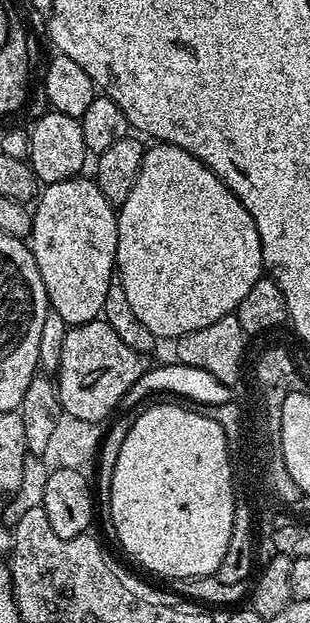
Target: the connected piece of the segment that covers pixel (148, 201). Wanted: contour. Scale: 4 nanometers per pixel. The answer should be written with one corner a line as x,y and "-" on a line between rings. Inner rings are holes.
156,142
145,149
142,164
138,168
138,176
134,180
134,188
130,188
130,196
126,196
126,200
119,206
116,223
118,224
118,244
116,245
115,273
122,284
122,289
126,292
126,301
130,304
130,308
137,314
138,320
142,320
142,324
146,324
146,328
154,332
157,340
164,340
164,338
175,340
183,334
196,332
208,324
213,324
227,314
235,314
246,292
250,292
250,288
254,288
256,281
265,273
260,233
250,212
246,212
242,200
238,200
238,196
234,196
234,192
230,192
230,188
226,188
224,181
214,172
210,172
210,168
206,168
198,159
190,156
190,152
171,146
169,142

